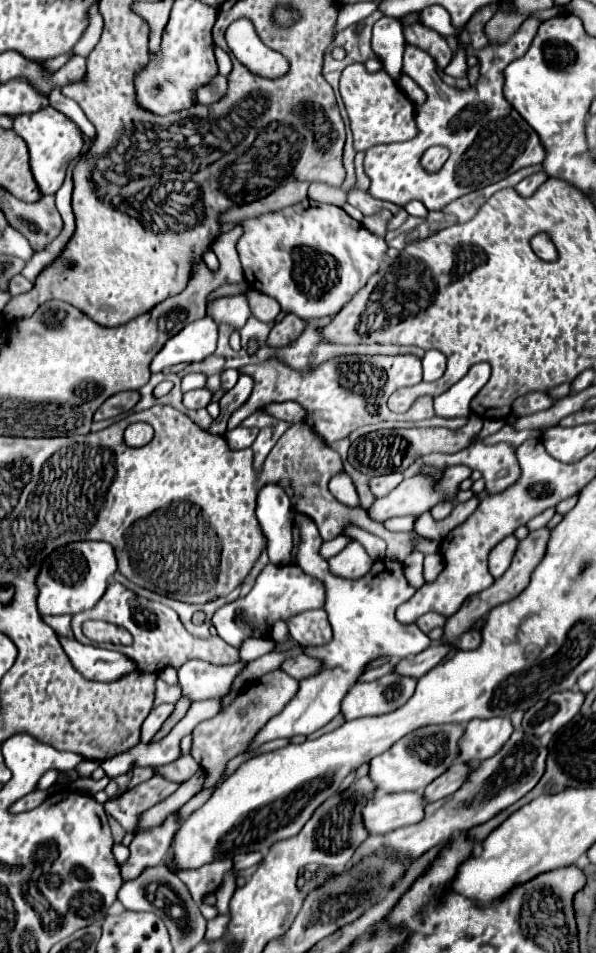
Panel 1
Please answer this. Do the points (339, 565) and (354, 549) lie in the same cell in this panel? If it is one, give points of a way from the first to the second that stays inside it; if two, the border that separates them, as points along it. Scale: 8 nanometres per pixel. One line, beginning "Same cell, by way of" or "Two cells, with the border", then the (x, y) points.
Same cell, by way of (345, 556)

